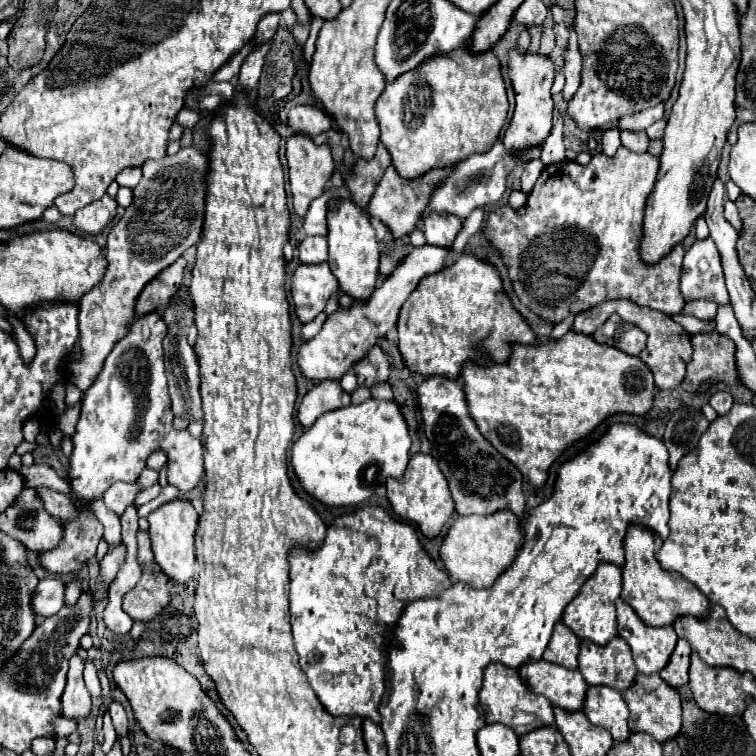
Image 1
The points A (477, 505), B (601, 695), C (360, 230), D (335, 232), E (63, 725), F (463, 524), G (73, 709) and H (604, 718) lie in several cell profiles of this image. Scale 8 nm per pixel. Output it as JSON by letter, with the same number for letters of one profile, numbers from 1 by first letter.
{"A":1,"B":2,"C":3,"D":3,"E":4,"F":5,"G":6,"H":2}

